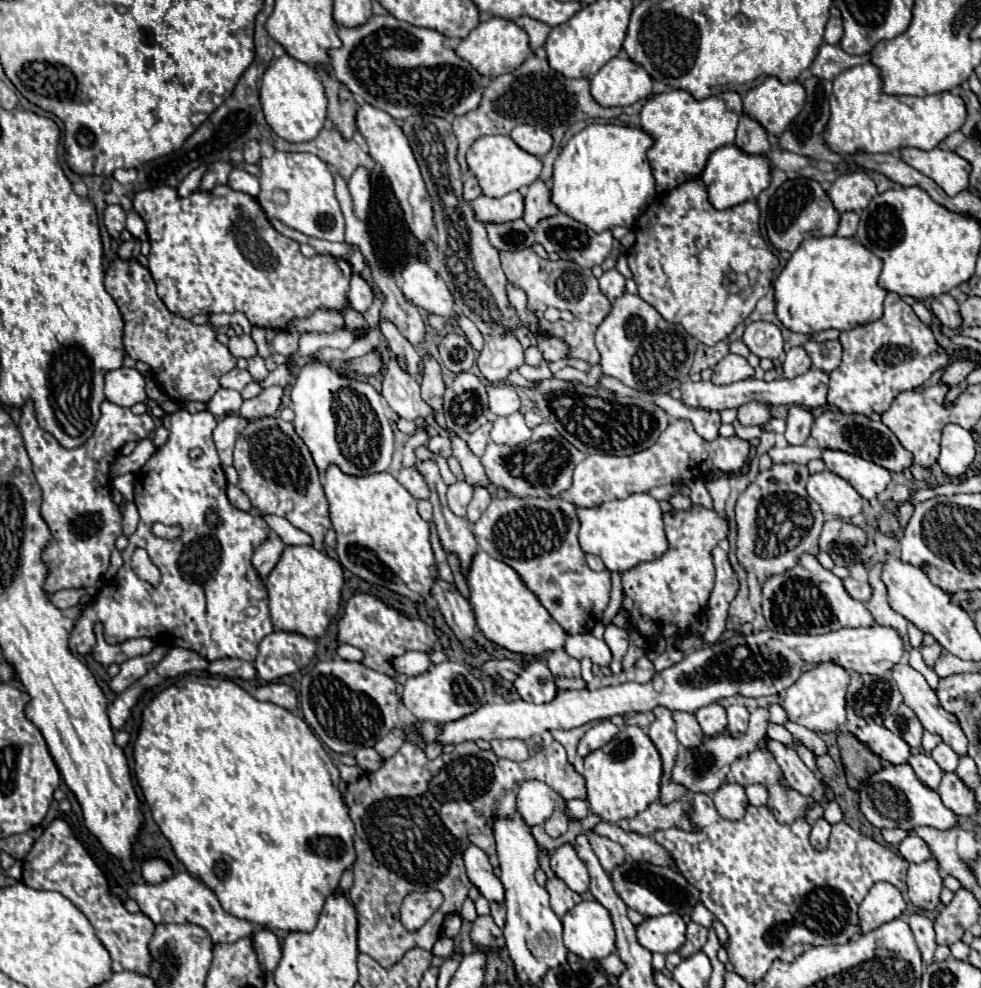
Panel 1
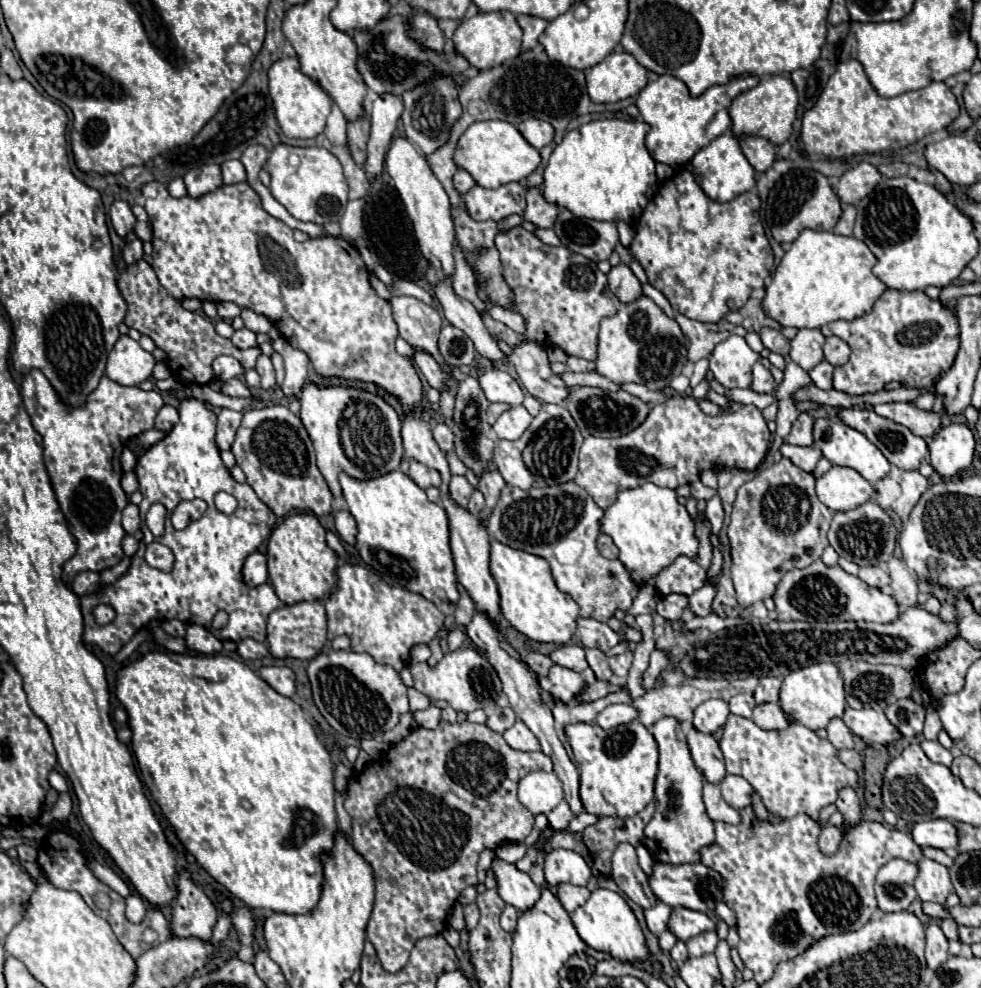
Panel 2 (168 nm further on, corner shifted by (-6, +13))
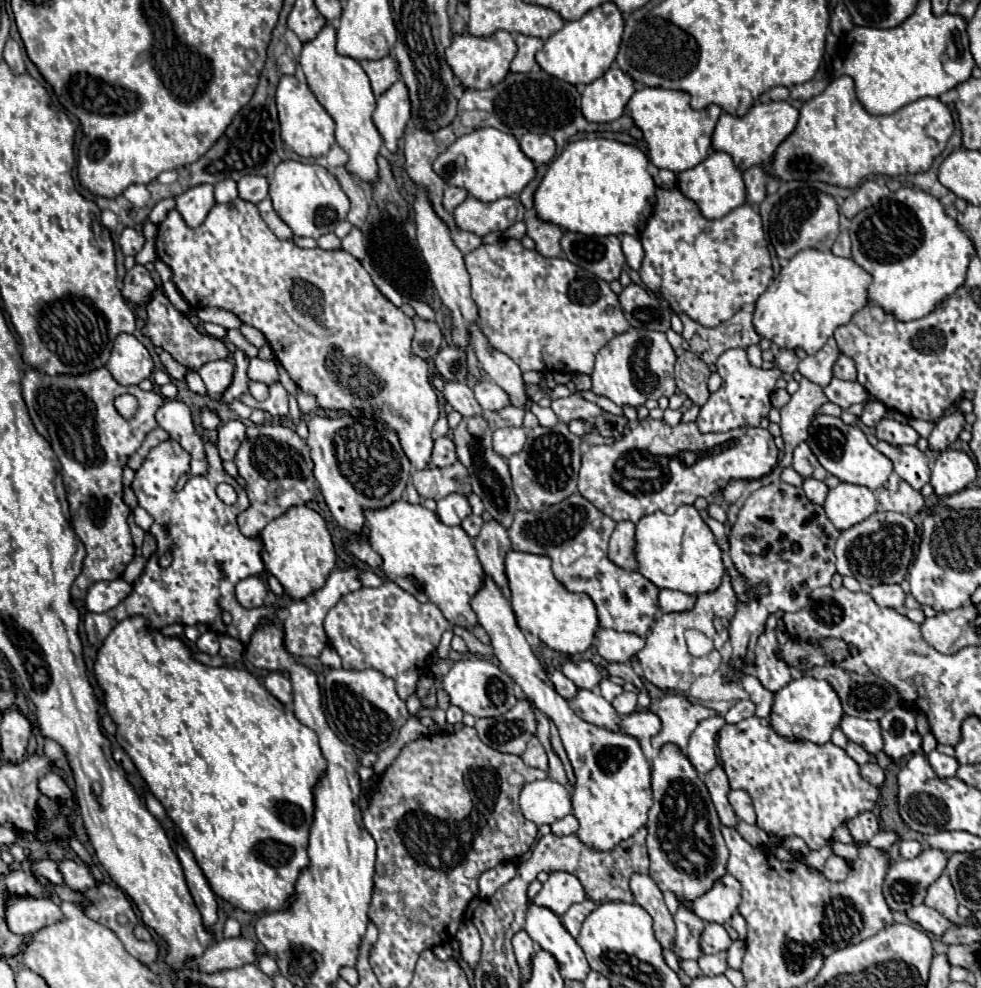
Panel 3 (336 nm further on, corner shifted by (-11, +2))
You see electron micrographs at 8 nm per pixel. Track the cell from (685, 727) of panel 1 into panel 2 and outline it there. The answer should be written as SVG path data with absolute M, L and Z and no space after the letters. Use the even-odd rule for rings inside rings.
M690 728L688 746L692 752L692 760L702 770L704 778L712 784L718 784L726 776L726 768L716 738L712 734L704 734L696 728Z

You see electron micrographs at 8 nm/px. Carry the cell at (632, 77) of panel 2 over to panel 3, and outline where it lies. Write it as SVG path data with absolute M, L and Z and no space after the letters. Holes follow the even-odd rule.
M617 65L589 83L581 93L583 117L591 123L609 123L623 115L627 101L635 93L635 83Z

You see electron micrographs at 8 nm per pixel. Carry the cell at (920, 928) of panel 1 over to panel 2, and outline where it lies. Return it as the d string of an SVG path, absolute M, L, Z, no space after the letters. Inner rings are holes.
M932 920L926 926L926 962L930 968L938 968L948 960L948 938L940 930L940 926Z

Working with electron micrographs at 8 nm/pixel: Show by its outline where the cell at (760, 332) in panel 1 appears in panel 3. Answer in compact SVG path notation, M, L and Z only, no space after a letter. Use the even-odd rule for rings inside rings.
M789 349L775 351L775 367L781 369L783 373L795 373L797 365L799 365L799 357L795 355L795 351L789 351Z

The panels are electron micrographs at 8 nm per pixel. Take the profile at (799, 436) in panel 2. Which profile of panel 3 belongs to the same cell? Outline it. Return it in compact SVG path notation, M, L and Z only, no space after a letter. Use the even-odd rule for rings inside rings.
M801 443L795 453L793 453L793 469L805 479L805 477L813 477L819 481L825 481L827 471L819 465L819 461L815 459L815 455L811 453L811 449L807 447L807 443Z

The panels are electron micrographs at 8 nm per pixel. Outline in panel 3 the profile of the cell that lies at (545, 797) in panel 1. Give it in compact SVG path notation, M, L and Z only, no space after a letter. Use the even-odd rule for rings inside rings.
M547 777L523 785L519 807L535 825L551 825L571 813L571 797L561 783Z

